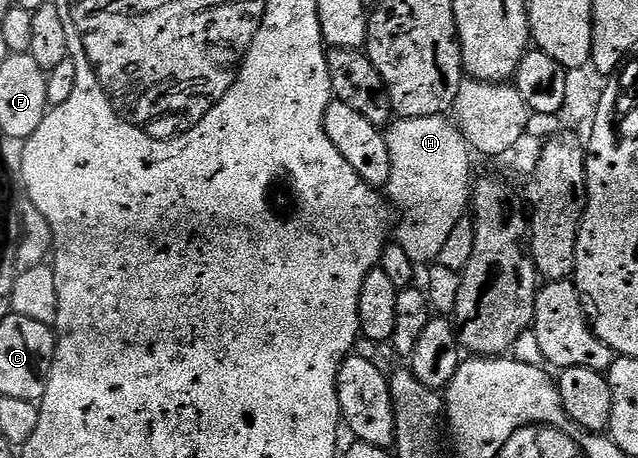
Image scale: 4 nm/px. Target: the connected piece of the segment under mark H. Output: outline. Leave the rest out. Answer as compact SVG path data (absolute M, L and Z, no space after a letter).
M445 115L439 117L406 117L404 119L397 119L384 130L384 135L385 142L389 148L389 154L391 155L391 175L389 176L389 183L387 186L387 197L391 202L392 208L396 210L396 212L397 209L401 212L401 226L399 226L398 229L396 226L395 241L396 244L403 247L403 251L407 251L407 255L411 255L414 265L425 267L438 260L440 251L443 250L443 245L447 242L447 239L450 238L452 231L460 224L466 216L467 210L470 208L471 177L469 181L469 155L471 156L471 148L468 142L465 141L464 136L461 134L456 124Z

